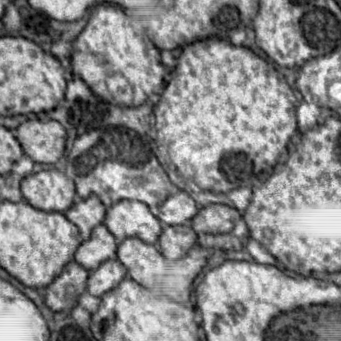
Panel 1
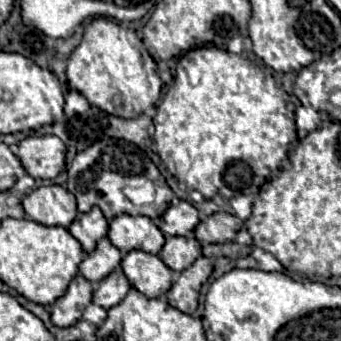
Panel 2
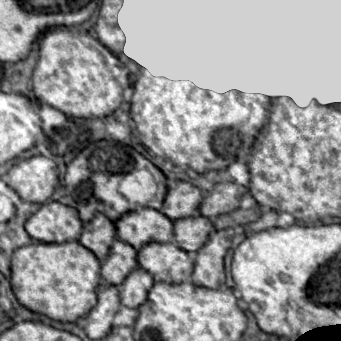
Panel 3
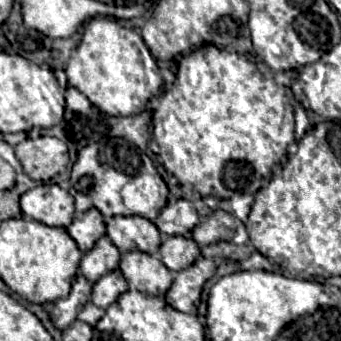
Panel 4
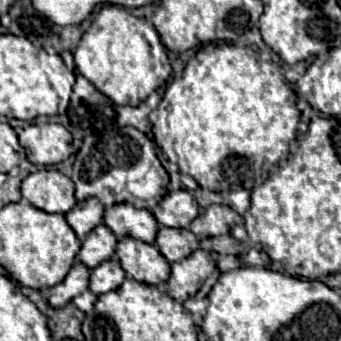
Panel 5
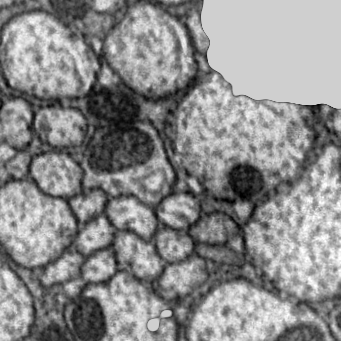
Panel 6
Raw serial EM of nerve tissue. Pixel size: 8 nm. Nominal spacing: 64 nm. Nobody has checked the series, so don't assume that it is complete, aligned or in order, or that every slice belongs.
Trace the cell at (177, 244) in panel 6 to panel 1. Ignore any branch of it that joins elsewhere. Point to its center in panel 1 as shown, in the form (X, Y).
(174, 244)

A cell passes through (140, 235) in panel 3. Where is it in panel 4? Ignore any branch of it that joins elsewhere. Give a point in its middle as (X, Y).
(138, 233)

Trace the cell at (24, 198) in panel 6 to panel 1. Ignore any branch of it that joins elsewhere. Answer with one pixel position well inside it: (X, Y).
(33, 247)

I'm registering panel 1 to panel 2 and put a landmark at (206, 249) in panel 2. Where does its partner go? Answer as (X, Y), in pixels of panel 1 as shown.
(201, 240)

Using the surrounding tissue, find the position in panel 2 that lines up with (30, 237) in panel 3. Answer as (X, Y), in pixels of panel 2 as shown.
(22, 211)

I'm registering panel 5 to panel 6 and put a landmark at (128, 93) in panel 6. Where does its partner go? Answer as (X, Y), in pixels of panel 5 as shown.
(107, 100)

